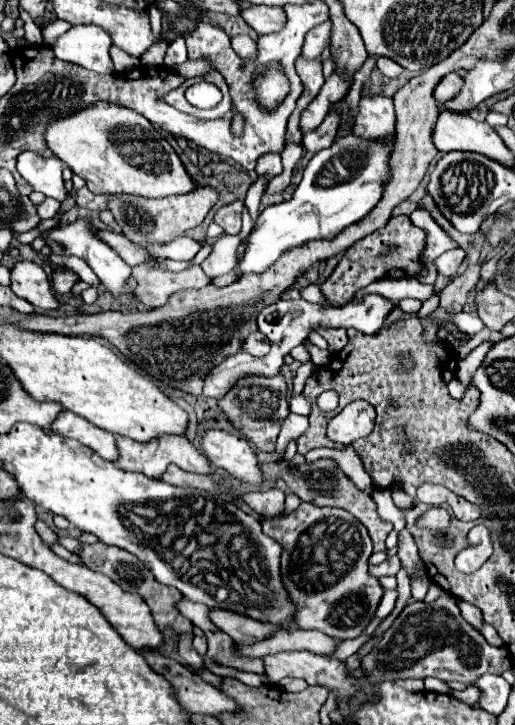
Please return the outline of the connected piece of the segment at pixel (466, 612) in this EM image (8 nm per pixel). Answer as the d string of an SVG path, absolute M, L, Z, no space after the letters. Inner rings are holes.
M460 602L458 606L460 606L460 612L462 612L462 616L464 616L464 620L466 620L468 624L472 624L474 628L482 628L484 620L482 620L482 612L478 612L478 608L474 608L474 606L468 604L468 602Z

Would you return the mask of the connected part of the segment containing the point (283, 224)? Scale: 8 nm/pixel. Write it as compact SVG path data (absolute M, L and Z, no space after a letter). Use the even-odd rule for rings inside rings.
M352 134L340 138L330 148L314 154L304 168L304 178L298 184L294 198L288 202L266 206L256 218L256 226L244 242L244 254L236 262L238 274L260 274L274 264L290 248L310 240L332 240L350 224L362 220L380 200L382 182L388 178L388 150L360 140Z

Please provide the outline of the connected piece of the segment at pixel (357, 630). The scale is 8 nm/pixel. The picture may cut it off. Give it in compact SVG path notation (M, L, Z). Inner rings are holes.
M300 502L300 506L292 514L262 522L262 530L266 536L274 538L282 546L282 556L280 556L282 584L292 604L296 606L292 620L304 630L320 630L338 640L360 636L368 626L368 622L372 620L376 606L384 594L378 584L378 578L368 574L372 540L366 532L366 526L362 526L360 520L354 520L354 516L350 516L350 512L342 508L328 508L328 506L320 508L314 504Z

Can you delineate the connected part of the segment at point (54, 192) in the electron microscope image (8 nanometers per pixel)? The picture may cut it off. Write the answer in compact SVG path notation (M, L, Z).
M22 152L18 156L18 172L26 176L26 182L36 192L56 198L58 202L64 202L70 196L64 186L62 168L64 168L64 162L56 158L44 158L36 152Z

